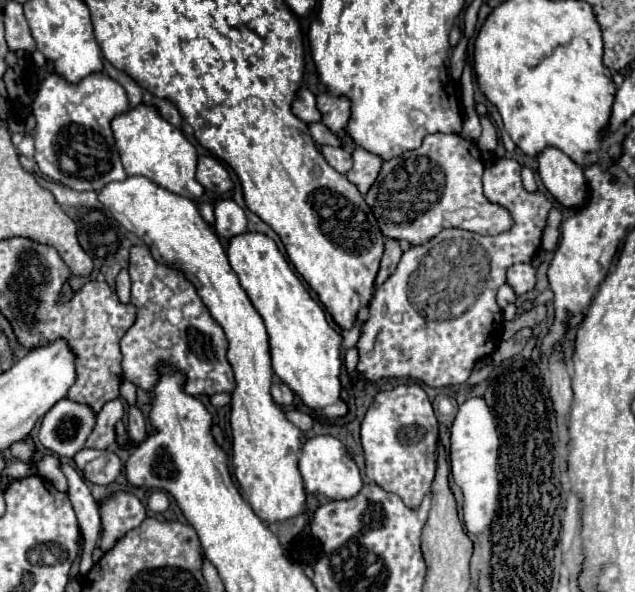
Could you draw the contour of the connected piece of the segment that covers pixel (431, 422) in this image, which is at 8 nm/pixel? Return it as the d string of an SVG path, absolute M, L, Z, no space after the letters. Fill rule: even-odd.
M397 385L390 391L377 393L361 423L365 475L379 487L399 495L407 507L417 509L435 477L437 437L439 425L433 405L419 385Z

